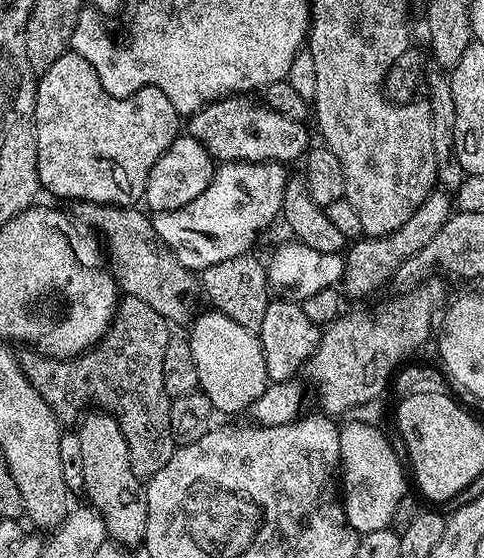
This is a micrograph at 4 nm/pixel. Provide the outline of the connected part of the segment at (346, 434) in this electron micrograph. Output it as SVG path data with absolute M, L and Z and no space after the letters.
M349 421L346 426L340 430L339 469L344 515L357 534L378 532L378 528L391 527L398 502L406 495L406 466L379 425Z

